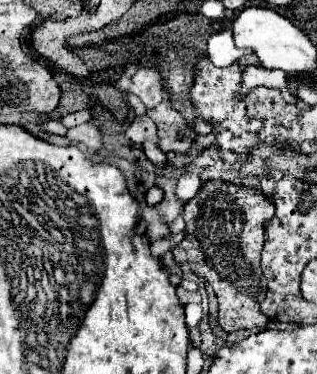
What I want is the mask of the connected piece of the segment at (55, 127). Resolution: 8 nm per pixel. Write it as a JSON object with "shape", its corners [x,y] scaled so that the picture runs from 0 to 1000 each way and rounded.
{"shape":[[[161,318],[161,324],[129,329],[129,350],[155,356],[155,361],[205,361],[211,356],[211,345],[180,318]]]}

